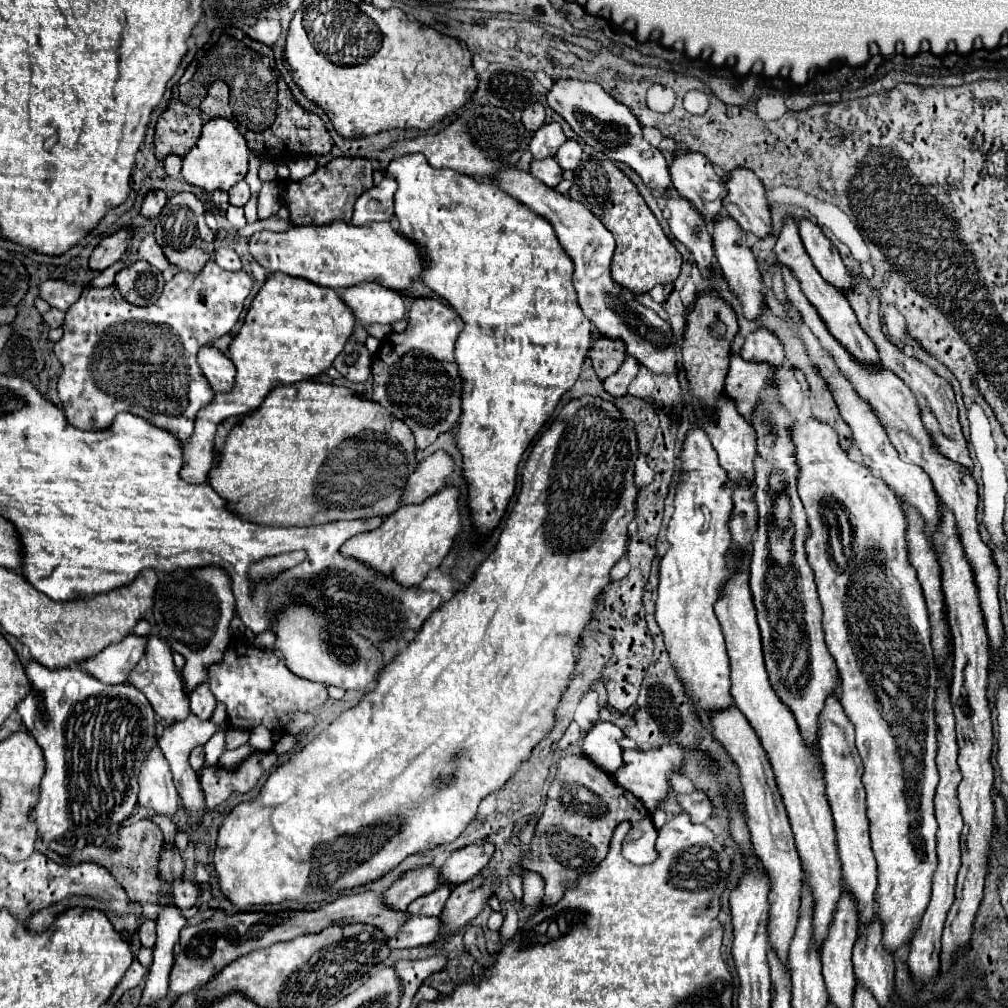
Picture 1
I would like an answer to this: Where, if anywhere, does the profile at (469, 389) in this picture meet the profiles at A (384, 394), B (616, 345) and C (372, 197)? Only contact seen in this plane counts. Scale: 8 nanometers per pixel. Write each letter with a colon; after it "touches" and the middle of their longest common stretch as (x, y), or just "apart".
A: touches (456, 362)
B: touches (590, 348)
C: touches (394, 194)

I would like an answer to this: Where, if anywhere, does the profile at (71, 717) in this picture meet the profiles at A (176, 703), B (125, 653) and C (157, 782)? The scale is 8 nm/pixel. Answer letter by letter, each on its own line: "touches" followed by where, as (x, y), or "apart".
A: touches (144, 695)
B: touches (109, 684)
C: touches (139, 773)

